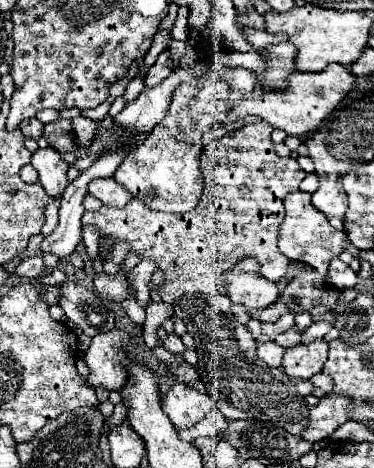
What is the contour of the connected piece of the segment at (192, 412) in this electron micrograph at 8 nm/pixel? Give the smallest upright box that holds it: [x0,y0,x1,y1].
[162,382,216,428]

